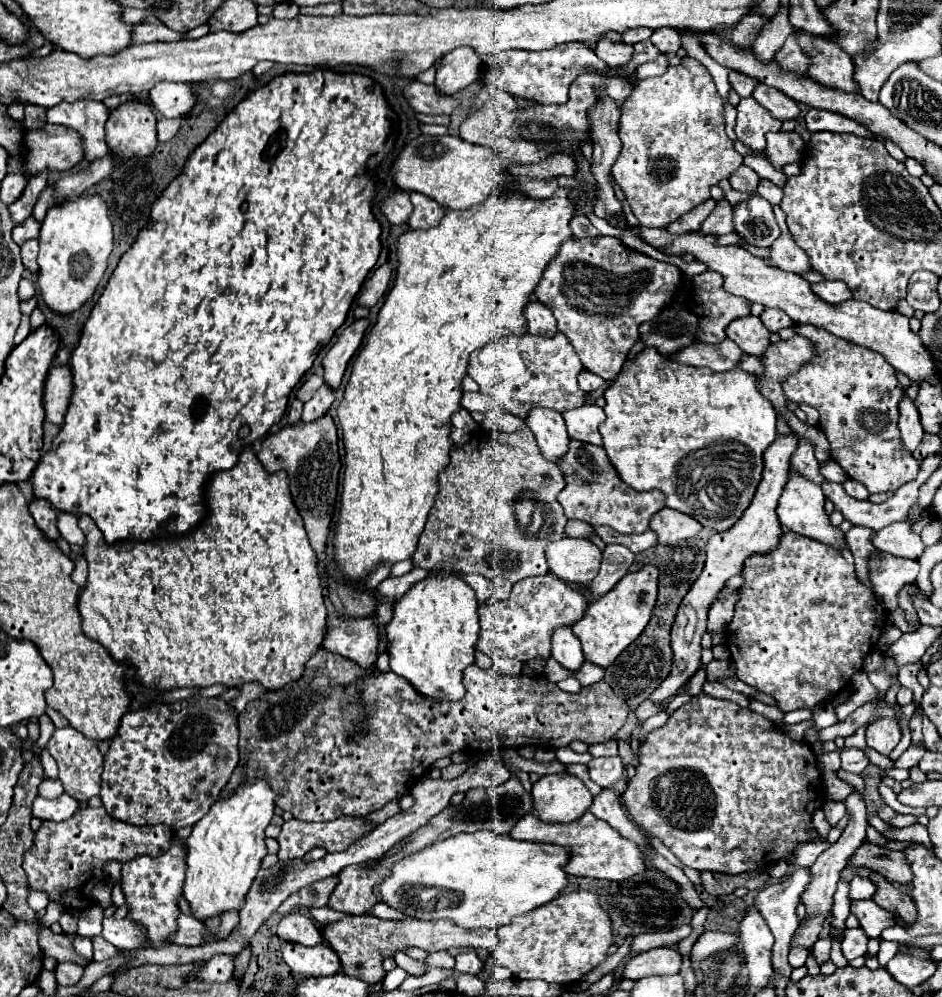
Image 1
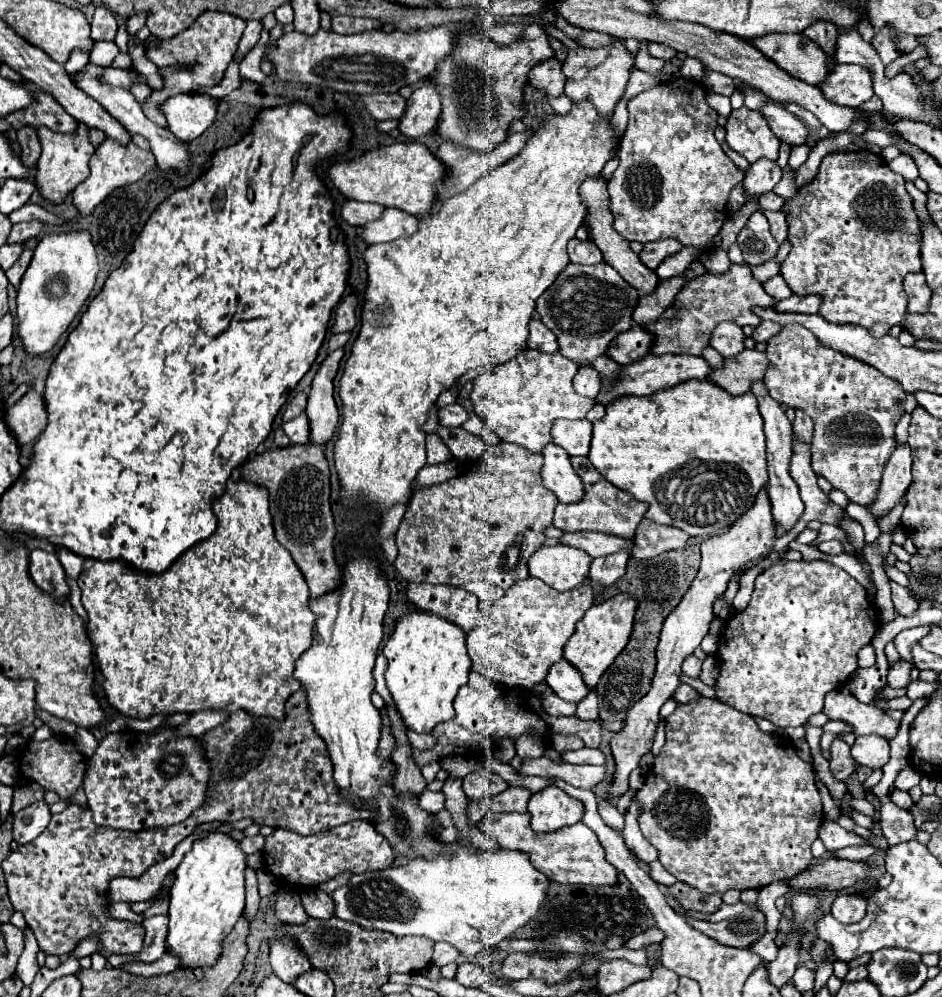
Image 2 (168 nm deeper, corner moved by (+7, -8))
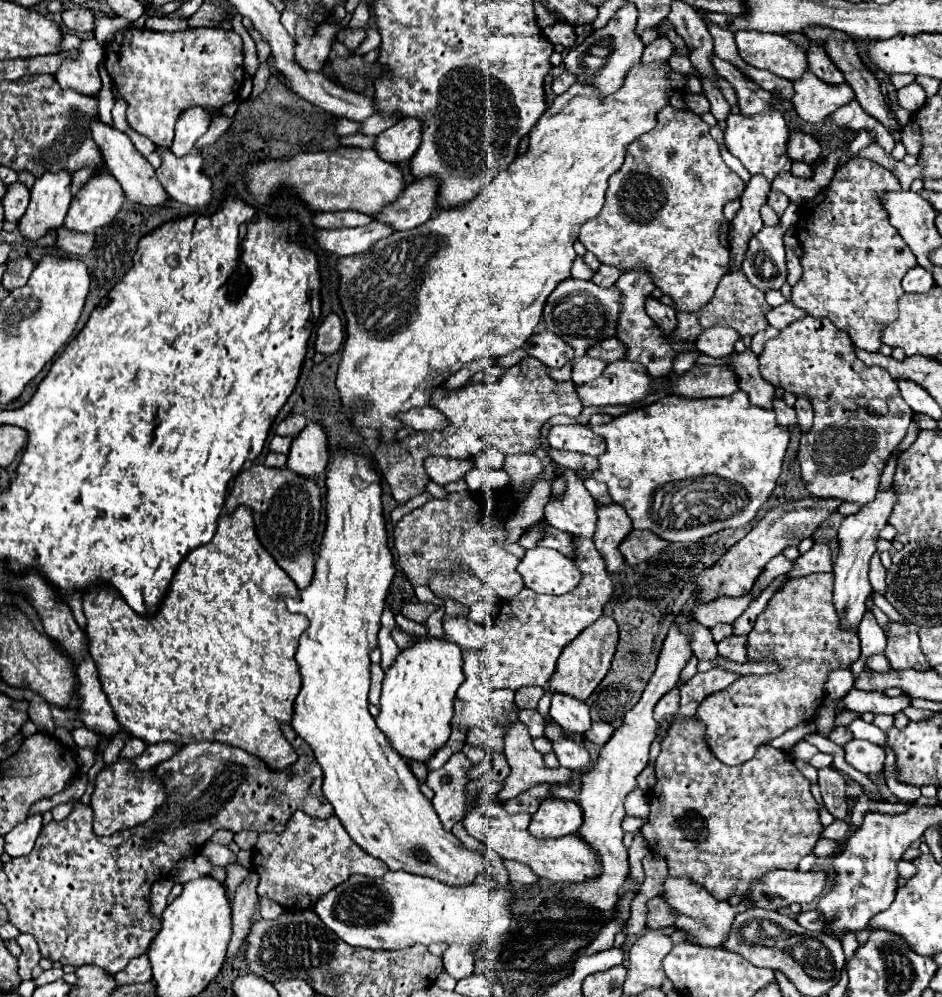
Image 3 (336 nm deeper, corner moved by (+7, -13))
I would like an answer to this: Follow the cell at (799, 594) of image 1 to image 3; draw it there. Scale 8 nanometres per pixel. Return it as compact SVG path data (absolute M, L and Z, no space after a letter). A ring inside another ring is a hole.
M812 573L798 579L788 579L768 601L766 609L758 615L754 629L748 633L748 661L768 661L780 667L778 673L770 675L742 675L726 689L708 695L698 707L698 717L706 723L706 743L724 765L740 765L754 757L756 749L780 737L784 731L802 723L814 721L812 717L822 705L824 683L836 669L850 669L860 657L860 639L854 629L844 629L840 615L832 601L832 573Z

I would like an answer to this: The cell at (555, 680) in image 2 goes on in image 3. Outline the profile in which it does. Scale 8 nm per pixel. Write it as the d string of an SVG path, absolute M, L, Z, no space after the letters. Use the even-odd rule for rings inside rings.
M566 693L552 695L550 717L564 731L574 731L574 733L584 735L584 731L590 729L590 707L584 701L576 699L572 695L566 695Z

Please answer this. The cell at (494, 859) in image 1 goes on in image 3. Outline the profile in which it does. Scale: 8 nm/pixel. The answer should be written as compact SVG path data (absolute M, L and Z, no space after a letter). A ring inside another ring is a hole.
M388 871L384 877L366 877L366 875L352 875L348 881L340 883L326 895L322 895L314 907L316 915L336 933L340 939L350 943L352 947L366 947L366 949L404 949L416 943L430 945L430 943L446 943L448 949L442 955L444 969L456 977L462 979L464 975L472 973L474 965L474 953L478 943L494 943L502 933L508 931L508 927L516 921L516 915L512 911L512 883L506 883L504 887L498 887L496 881L488 881L484 885L470 883L470 885L448 885L438 879L428 879L422 875L414 875L408 871Z

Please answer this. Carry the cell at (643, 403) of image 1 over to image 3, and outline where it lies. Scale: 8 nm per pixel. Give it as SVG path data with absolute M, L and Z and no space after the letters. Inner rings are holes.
M738 391L730 397L708 397L708 399L690 399L690 397L680 397L680 395L666 395L666 397L650 403L650 405L642 405L642 407L630 409L624 415L614 417L606 425L593 426L587 424L586 426L592 431L600 433L606 439L606 451L598 457L600 467L596 471L596 479L604 481L608 485L610 497L614 499L614 503L618 503L626 509L626 513L632 519L634 529L650 529L666 541L700 541L700 539L704 539L708 535L714 535L718 531L724 531L724 529L730 529L730 527L732 529L744 527L748 521L752 521L758 507L774 491L774 485L780 477L784 453L788 449L788 443L790 443L790 433L776 423L774 411L764 411L760 407L752 407L752 403L748 401L748 395L744 391Z

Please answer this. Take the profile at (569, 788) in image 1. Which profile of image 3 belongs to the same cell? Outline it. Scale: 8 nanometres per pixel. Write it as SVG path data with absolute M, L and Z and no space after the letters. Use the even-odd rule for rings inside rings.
M544 799L538 811L532 815L528 831L538 839L564 837L576 833L582 825L582 809L574 801Z

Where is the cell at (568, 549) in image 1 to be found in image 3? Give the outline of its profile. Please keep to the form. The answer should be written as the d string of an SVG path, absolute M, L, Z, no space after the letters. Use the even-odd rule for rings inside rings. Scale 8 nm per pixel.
M544 547L530 549L520 561L518 573L522 575L526 587L544 595L564 595L582 579L582 571L572 559L556 549Z

